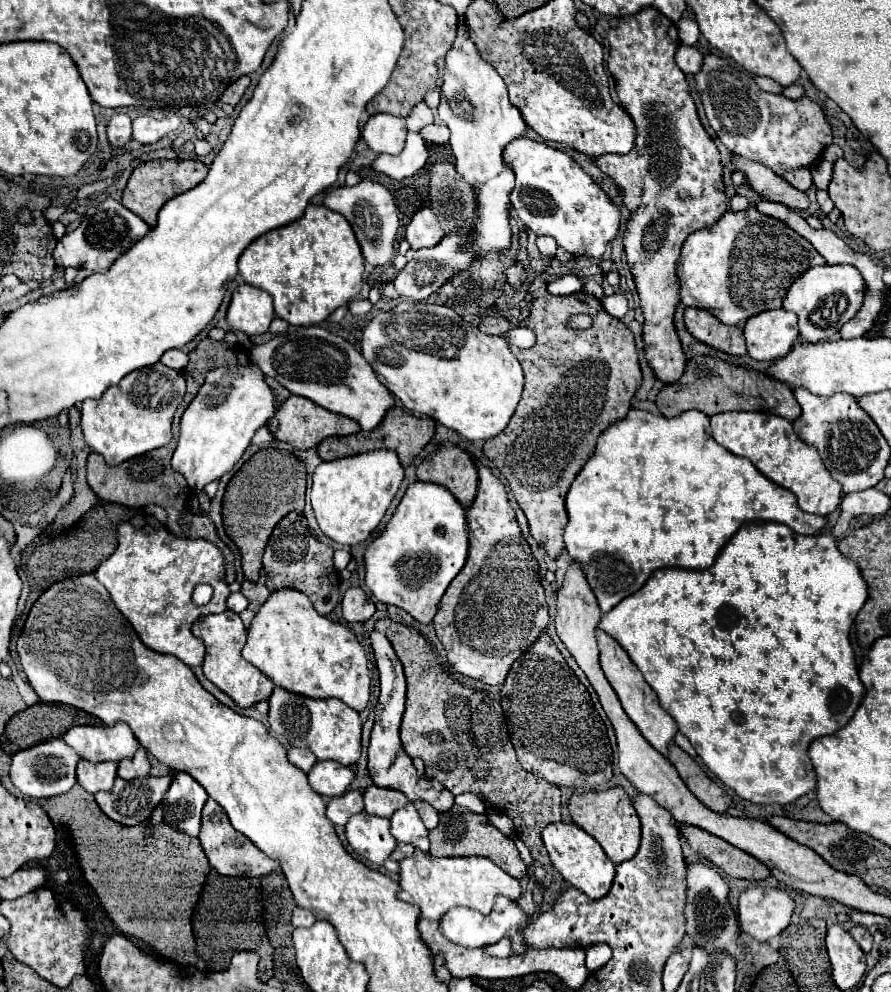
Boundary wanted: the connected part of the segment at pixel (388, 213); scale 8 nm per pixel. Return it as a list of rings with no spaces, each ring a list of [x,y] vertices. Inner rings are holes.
[[[362,180],[356,186],[342,186],[336,188],[332,192],[326,194],[324,198],[324,206],[340,212],[352,226],[356,240],[362,248],[362,256],[366,260],[366,264],[370,266],[394,266],[398,262],[398,252],[394,248],[396,242],[396,232],[398,232],[398,214],[396,214],[396,206],[394,206],[394,198],[392,194],[378,182],[372,180]]]

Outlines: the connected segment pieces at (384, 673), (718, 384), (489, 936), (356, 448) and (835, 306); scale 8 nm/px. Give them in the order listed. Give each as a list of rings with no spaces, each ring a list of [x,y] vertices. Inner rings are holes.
[[[372,632],[370,640],[372,640],[372,648],[374,648],[376,664],[378,664],[378,672],[380,672],[380,698],[378,698],[378,704],[374,710],[376,722],[372,728],[370,748],[368,748],[370,776],[376,786],[394,788],[394,790],[404,792],[410,802],[422,800],[422,802],[428,802],[430,806],[434,806],[438,812],[448,812],[454,806],[454,794],[450,790],[446,790],[438,780],[432,780],[426,774],[418,774],[418,770],[414,768],[410,756],[404,752],[402,742],[400,742],[400,722],[402,722],[404,704],[406,704],[406,676],[404,676],[402,664],[398,660],[390,640],[384,634]]]
[[[694,356],[692,360],[686,362],[682,378],[678,378],[674,384],[664,386],[658,392],[656,398],[658,410],[666,416],[672,418],[680,412],[686,410],[700,410],[706,416],[714,416],[720,412],[728,410],[758,410],[758,412],[772,412],[778,416],[784,416],[786,420],[796,420],[800,416],[800,404],[796,402],[792,388],[786,386],[786,382],[774,380],[766,376],[764,372],[736,366],[712,356]]]
[[[500,896],[500,898],[496,898],[496,904],[494,904],[492,912],[486,914],[486,916],[472,910],[472,908],[466,908],[466,906],[458,906],[458,908],[448,910],[440,920],[440,930],[452,942],[456,942],[460,946],[468,946],[468,948],[496,944],[500,938],[510,936],[512,938],[512,954],[522,954],[526,950],[526,944],[524,944],[524,936],[522,936],[520,928],[526,924],[526,918],[528,916],[524,914],[522,908],[518,908],[516,902]]]
[[[392,406],[374,430],[370,430],[370,432],[360,430],[354,436],[326,438],[326,440],[322,440],[322,444],[316,446],[316,450],[322,460],[336,460],[342,456],[354,456],[354,454],[362,454],[362,452],[370,452],[370,450],[378,450],[378,448],[388,448],[398,454],[402,466],[408,466],[422,452],[422,448],[430,442],[432,436],[434,436],[434,420],[432,418],[418,418],[400,406]]]
[[[824,264],[824,266],[810,268],[792,284],[792,288],[788,290],[784,298],[782,308],[792,310],[798,316],[800,336],[806,342],[824,342],[824,340],[836,338],[842,324],[854,318],[854,314],[862,306],[862,300],[864,300],[864,280],[854,266]]]

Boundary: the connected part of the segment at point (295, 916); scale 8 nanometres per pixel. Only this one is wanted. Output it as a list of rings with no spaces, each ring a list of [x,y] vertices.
[[[294,908],[294,912],[292,912],[292,926],[294,928],[298,928],[298,926],[302,926],[302,928],[306,928],[306,926],[312,926],[316,922],[316,918],[314,918],[314,914],[310,912],[310,910],[306,910],[306,908]]]

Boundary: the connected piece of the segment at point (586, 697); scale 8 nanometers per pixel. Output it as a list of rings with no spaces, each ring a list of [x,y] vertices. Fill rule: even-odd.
[[[544,632],[530,650],[526,650],[502,686],[502,708],[508,720],[510,740],[514,744],[518,762],[524,770],[534,772],[534,776],[544,778],[556,786],[568,788],[588,788],[594,790],[612,778],[612,748],[606,736],[606,724],[598,714],[588,686],[580,682],[574,670],[566,664],[560,650],[554,646],[552,638]]]

